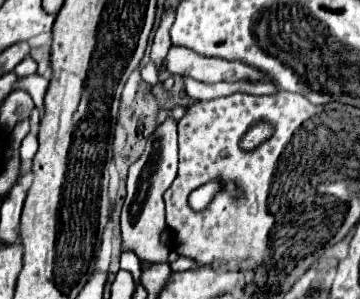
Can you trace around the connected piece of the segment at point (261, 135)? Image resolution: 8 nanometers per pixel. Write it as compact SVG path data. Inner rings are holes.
M260 120L252 128L246 130L244 138L240 140L240 148L242 150L256 150L256 146L264 144L268 138L272 138L272 134L274 134L274 126L268 120Z

